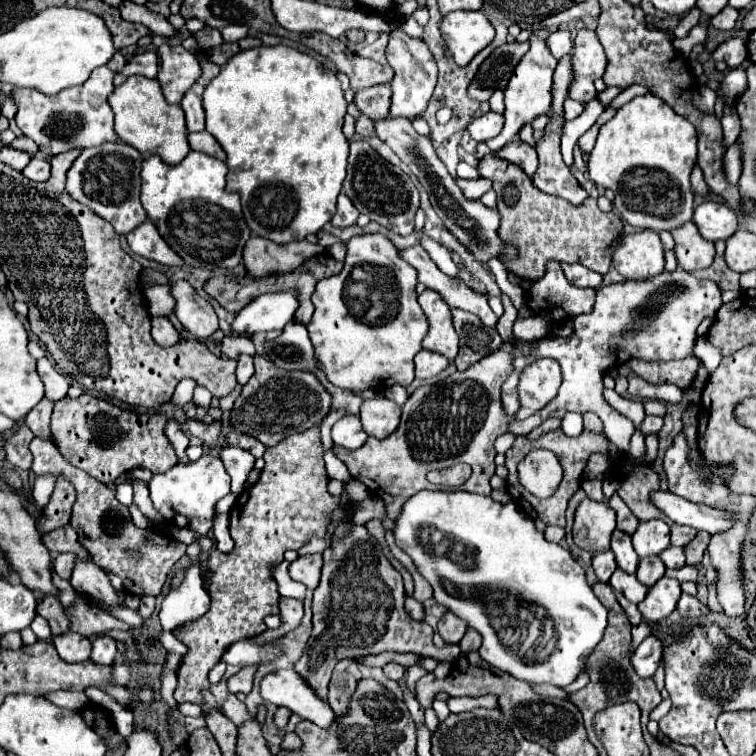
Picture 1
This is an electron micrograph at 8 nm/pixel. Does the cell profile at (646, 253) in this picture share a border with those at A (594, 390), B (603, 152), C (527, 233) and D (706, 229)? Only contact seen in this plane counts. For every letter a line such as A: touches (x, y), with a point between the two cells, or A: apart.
A: touches (645, 279)
B: touches (650, 229)
C: touches (611, 249)
D: apart

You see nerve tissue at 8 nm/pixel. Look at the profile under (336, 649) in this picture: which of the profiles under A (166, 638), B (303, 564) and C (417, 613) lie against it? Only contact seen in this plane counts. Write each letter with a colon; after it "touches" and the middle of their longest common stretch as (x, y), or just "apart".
A: apart
B: touches (320, 573)
C: touches (408, 613)

